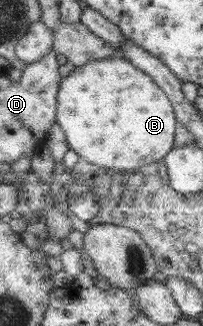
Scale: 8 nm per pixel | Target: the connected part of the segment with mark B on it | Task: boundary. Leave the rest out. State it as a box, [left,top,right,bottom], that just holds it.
[57,58,178,172]

